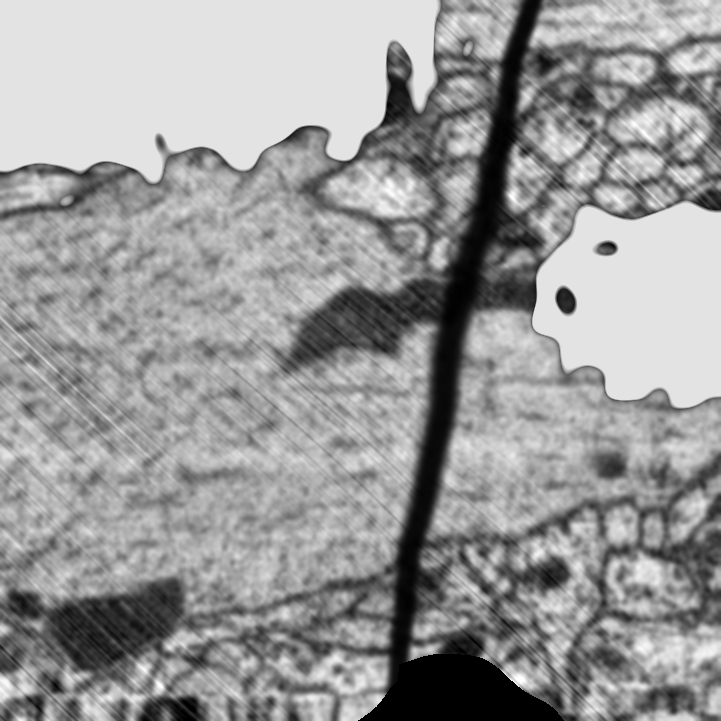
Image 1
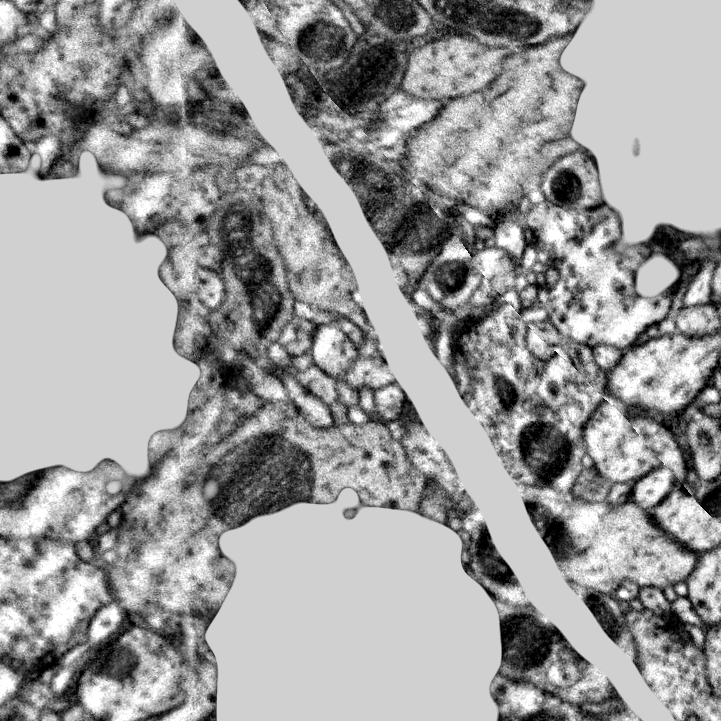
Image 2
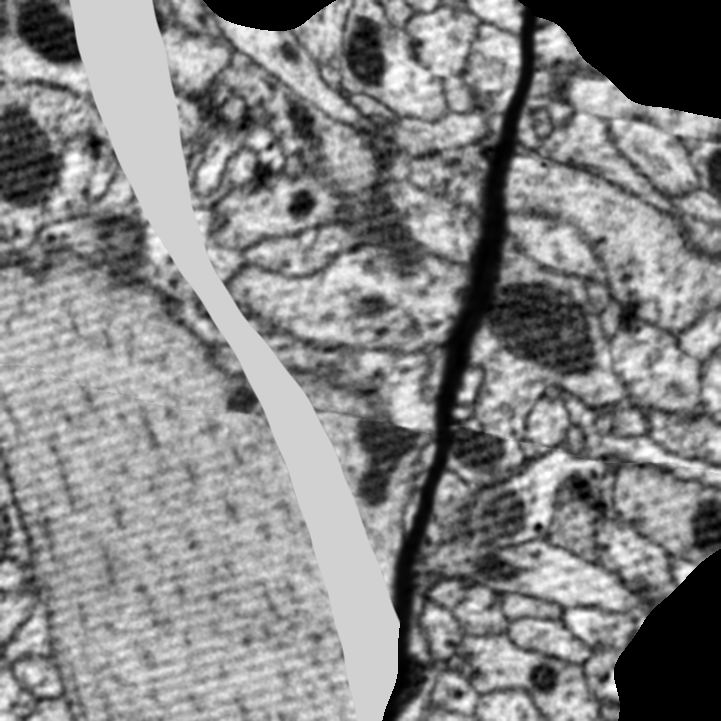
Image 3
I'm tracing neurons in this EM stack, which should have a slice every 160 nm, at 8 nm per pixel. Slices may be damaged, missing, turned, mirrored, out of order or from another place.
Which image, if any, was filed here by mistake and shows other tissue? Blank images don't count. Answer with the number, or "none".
2

